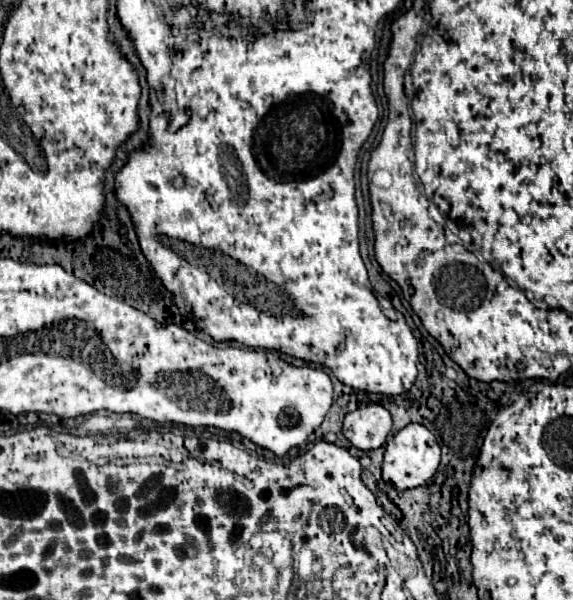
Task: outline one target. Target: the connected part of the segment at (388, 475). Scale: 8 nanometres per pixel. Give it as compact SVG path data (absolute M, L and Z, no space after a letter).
M409 424L403 430L399 430L385 448L383 480L397 490L423 486L437 472L439 460L441 460L441 448L437 444L437 438L423 424Z

